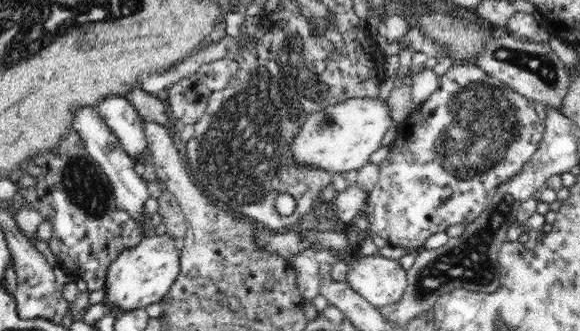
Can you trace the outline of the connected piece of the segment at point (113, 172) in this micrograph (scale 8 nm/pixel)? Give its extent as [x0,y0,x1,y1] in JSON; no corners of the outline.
[73,107,166,238]

